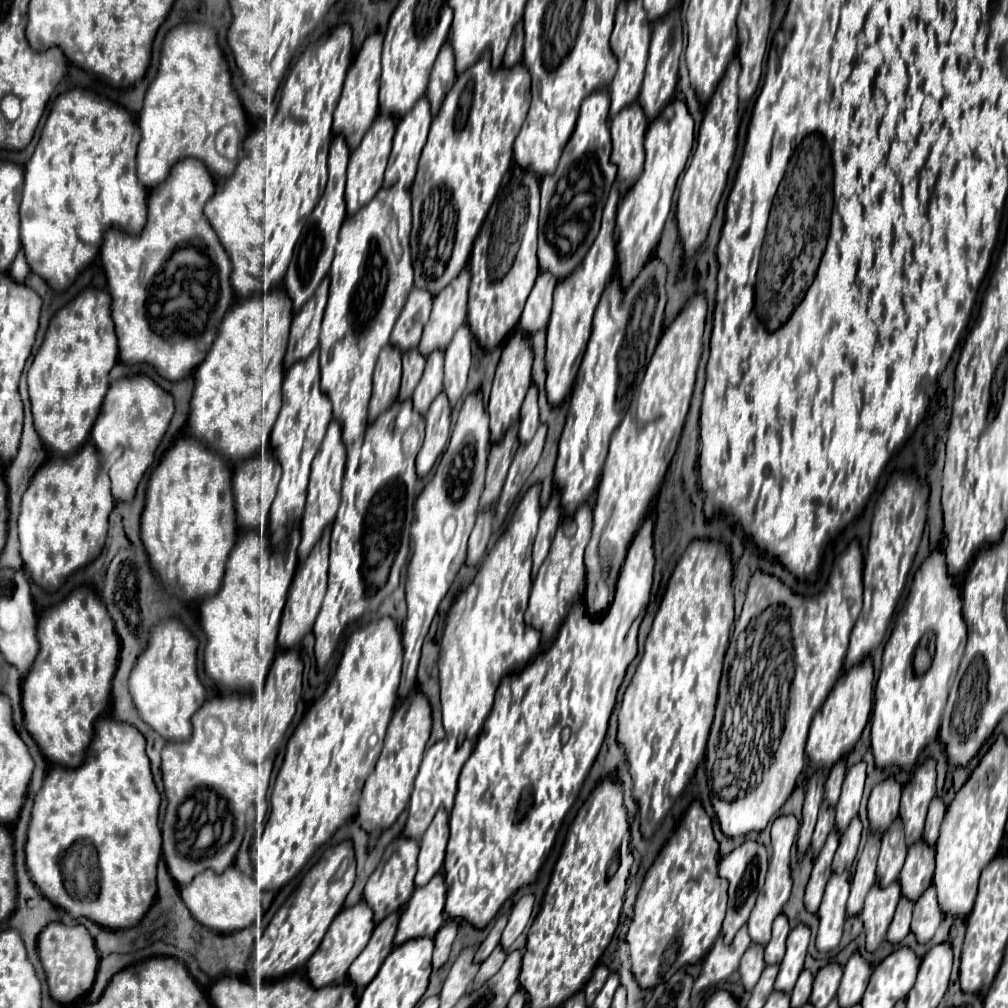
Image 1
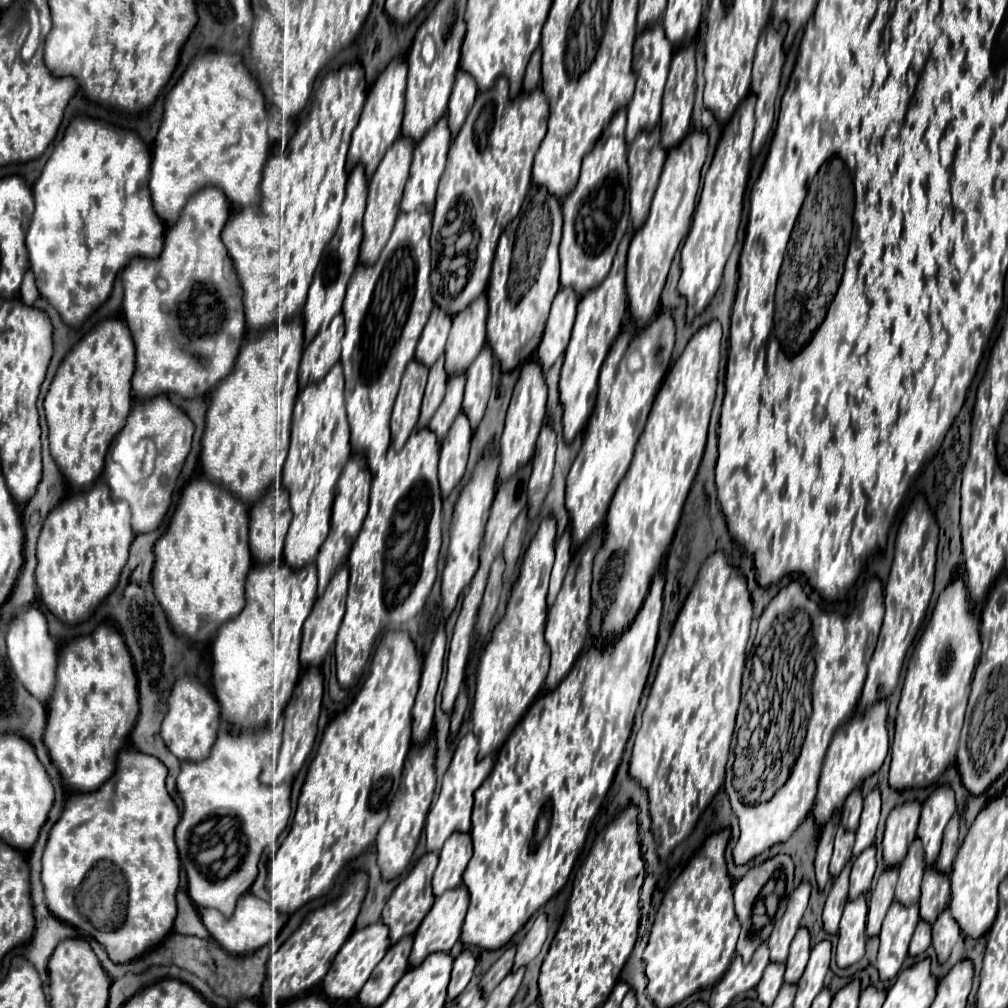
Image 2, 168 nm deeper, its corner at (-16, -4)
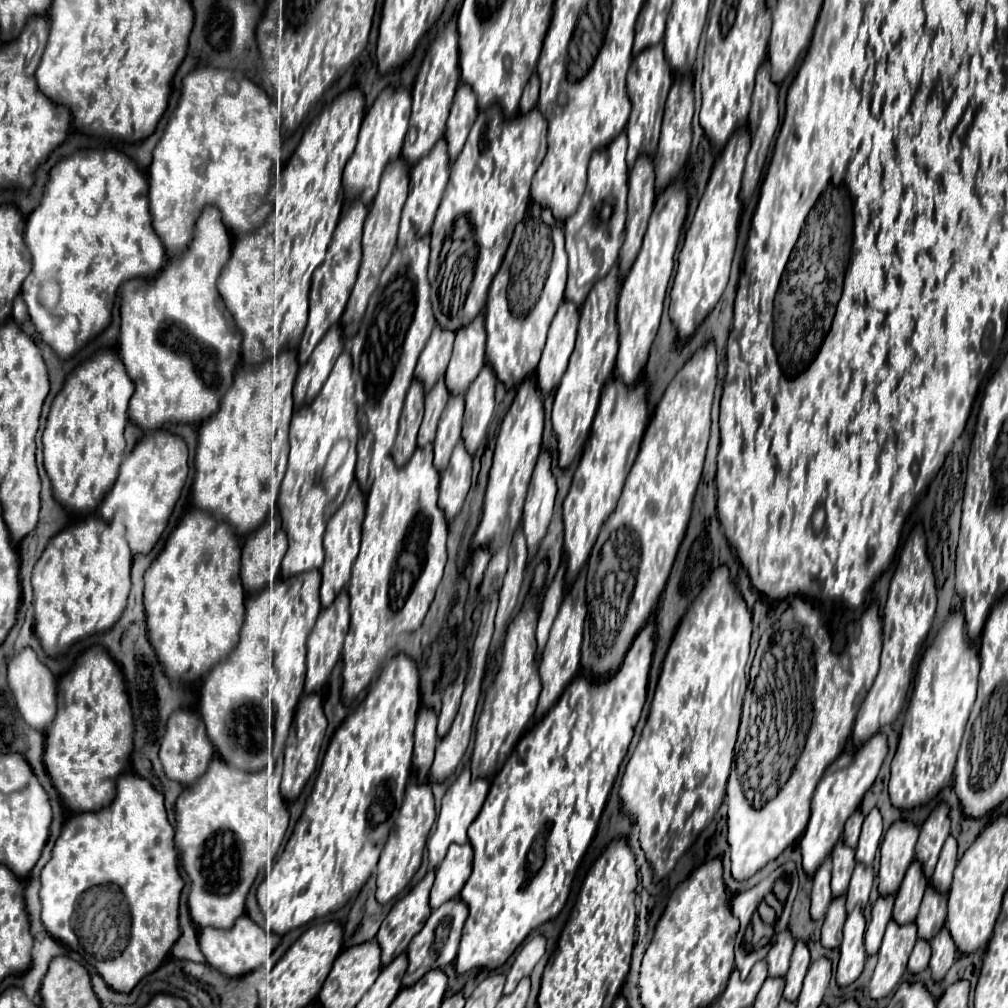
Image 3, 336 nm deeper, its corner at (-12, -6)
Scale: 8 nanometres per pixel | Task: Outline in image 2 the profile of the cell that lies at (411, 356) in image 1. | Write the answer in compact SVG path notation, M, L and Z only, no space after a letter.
M440 357L436 361L436 365L430 367L428 385L426 385L426 393L424 393L424 401L422 401L422 413L420 413L420 421L418 421L418 429L428 427L430 419L434 417L440 401L444 399L446 381L448 381L448 375L444 371L444 359Z

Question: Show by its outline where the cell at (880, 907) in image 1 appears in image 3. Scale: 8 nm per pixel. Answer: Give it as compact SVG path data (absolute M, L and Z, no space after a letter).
M890 921L886 925L882 947L878 951L878 965L870 981L872 999L882 999L890 995L894 987L900 983L900 977L906 971L908 955L912 953L916 939L918 937L914 923L898 925L896 921Z

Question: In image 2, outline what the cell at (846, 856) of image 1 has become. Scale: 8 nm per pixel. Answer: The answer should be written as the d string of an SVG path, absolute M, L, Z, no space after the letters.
M868 847L862 851L862 855L858 855L852 861L852 875L850 875L850 901L858 899L860 895L868 893L870 885L872 885L872 877L876 871L876 849Z

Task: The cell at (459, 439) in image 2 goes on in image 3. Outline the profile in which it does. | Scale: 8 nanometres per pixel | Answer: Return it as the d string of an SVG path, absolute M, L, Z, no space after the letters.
M460 441L450 457L448 467L440 475L440 499L438 505L446 513L446 519L452 521L460 511L464 497L470 489L472 475L472 457L468 455L464 443Z

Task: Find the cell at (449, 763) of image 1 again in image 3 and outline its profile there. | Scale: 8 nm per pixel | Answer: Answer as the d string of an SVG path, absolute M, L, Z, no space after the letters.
M468 765L462 767L456 781L448 787L448 791L442 797L442 807L440 807L440 813L438 813L438 819L436 819L436 829L430 833L428 843L426 843L426 849L428 849L428 855L430 855L430 867L436 867L444 859L446 849L448 849L450 843L466 843L468 841L466 829L476 819L476 815L478 815L478 811L480 811L480 807L482 807L482 803L488 795L488 787L490 787L488 779L484 779L484 777L472 779L470 767Z

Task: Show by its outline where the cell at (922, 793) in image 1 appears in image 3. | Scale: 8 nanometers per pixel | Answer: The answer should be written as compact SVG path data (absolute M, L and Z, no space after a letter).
M938 803L924 825L920 827L920 837L916 843L916 861L920 861L924 875L930 879L940 855L940 849L950 833L950 817L948 817L950 807L946 803Z

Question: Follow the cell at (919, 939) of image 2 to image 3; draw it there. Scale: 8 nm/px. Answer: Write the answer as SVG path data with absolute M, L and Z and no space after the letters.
M918 939L908 961L908 971L920 973L928 965L928 961L930 961L930 943L924 939Z

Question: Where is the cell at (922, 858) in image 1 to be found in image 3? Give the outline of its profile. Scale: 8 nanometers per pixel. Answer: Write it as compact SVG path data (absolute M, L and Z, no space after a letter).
M928 885L922 905L920 905L920 913L916 917L916 925L918 925L918 937L920 939L932 939L932 935L936 935L936 931L940 931L940 927L946 921L946 893L936 891L932 885Z

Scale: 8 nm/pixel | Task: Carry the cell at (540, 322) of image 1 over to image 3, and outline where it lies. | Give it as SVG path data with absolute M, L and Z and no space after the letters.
M562 301L548 329L546 347L542 351L542 357L536 369L536 383L544 393L556 387L566 371L568 359L576 341L578 319L580 319L578 307L572 301Z

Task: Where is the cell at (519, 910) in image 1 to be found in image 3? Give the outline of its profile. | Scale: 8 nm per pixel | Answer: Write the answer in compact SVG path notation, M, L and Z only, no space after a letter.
M536 935L536 937L528 937L520 949L520 953L516 955L508 975L506 975L506 985L504 985L504 993L512 993L516 983L530 975L530 971L534 969L534 965L540 961L540 957L544 955L544 947L546 947L546 939L544 935Z

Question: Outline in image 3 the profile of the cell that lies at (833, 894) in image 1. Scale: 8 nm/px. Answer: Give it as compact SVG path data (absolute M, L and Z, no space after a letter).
M856 907L852 913L848 913L844 923L844 939L840 945L840 961L836 969L836 981L840 987L850 985L864 969L864 927L866 919L862 915L862 909Z

